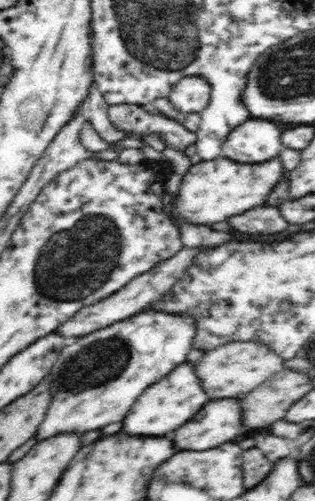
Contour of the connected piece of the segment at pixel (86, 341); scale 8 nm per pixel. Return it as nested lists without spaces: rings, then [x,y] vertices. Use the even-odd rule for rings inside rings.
[[[148,309],[134,316],[129,316],[124,320],[120,320],[117,323],[111,324],[109,327],[91,332],[83,337],[78,337],[67,344],[60,356],[58,356],[56,363],[52,367],[49,375],[46,375],[47,379],[50,377],[50,393],[52,393],[52,402],[44,414],[44,420],[39,424],[36,432],[36,440],[41,441],[48,437],[57,435],[58,433],[80,433],[88,432],[88,430],[102,429],[107,424],[116,421],[123,421],[128,414],[130,407],[136,403],[137,398],[145,391],[149,386],[152,386],[155,382],[158,382],[163,376],[166,376],[171,370],[174,370],[176,366],[182,364],[186,360],[186,355],[192,350],[192,338],[196,336],[196,321],[190,313],[166,313],[162,311],[156,311],[156,309]]]

